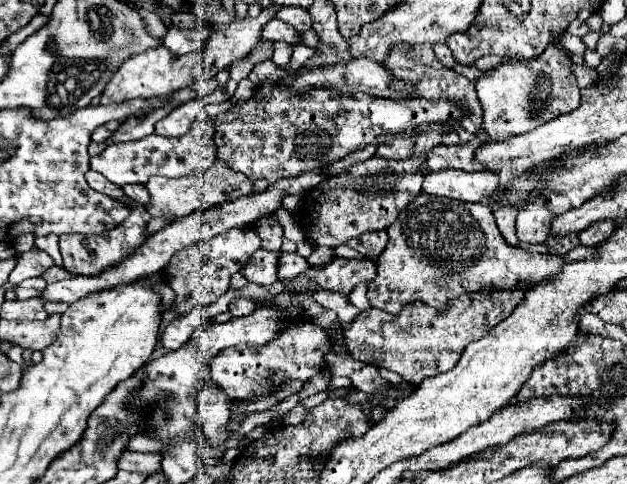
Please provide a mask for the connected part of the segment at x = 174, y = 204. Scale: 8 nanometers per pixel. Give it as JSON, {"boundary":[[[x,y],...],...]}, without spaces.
{"boundary":[[[216,159],[214,165],[208,171],[194,171],[186,177],[160,177],[160,175],[152,175],[150,181],[146,183],[152,199],[150,199],[150,213],[152,217],[158,215],[166,215],[170,219],[178,219],[184,217],[188,213],[194,213],[198,209],[206,209],[206,207],[214,207],[232,199],[238,199],[242,195],[250,195],[252,193],[252,181],[246,179],[242,173],[232,171],[226,161]]]}

